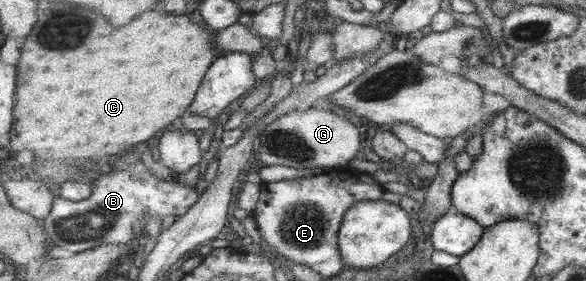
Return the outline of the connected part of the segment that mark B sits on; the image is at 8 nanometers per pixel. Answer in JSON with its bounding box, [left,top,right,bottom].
[44,154,200,254]

